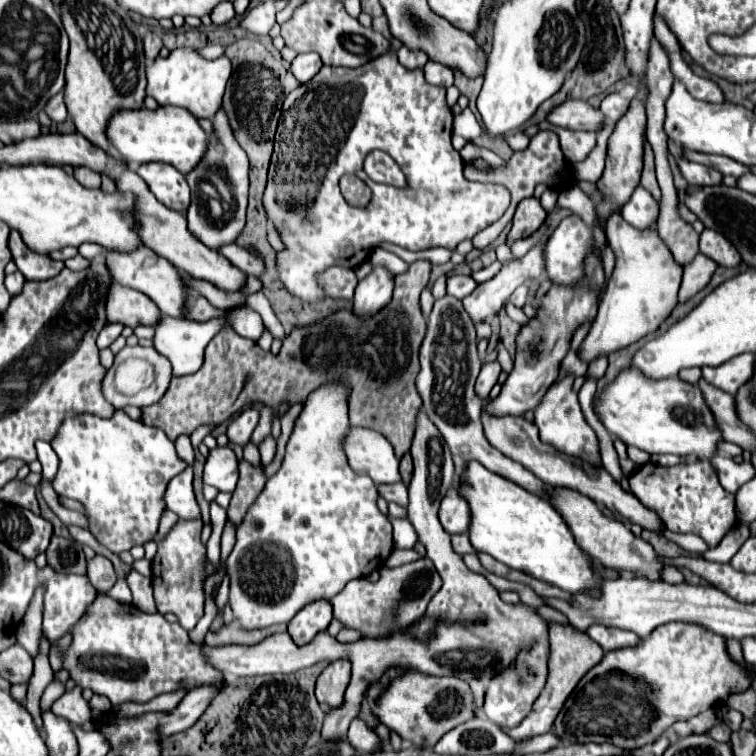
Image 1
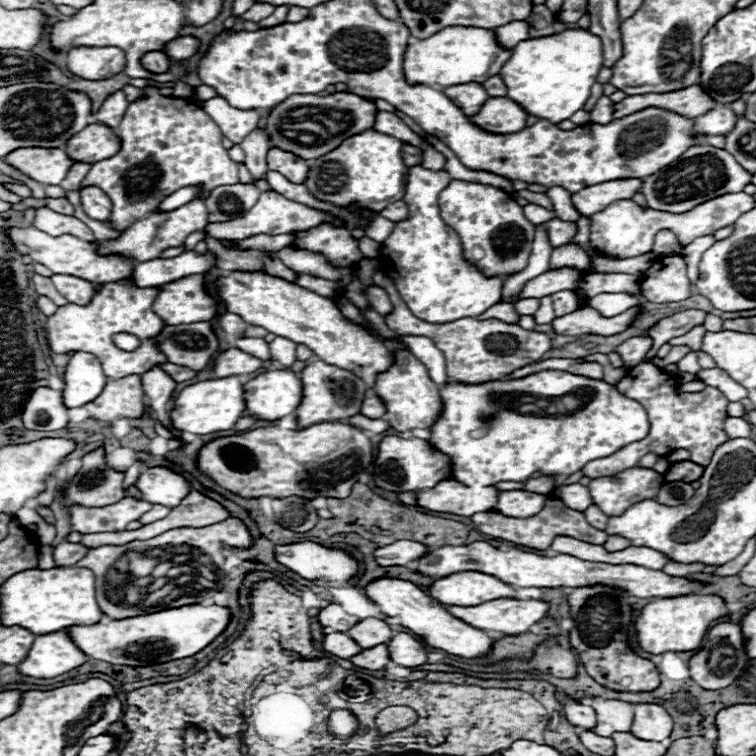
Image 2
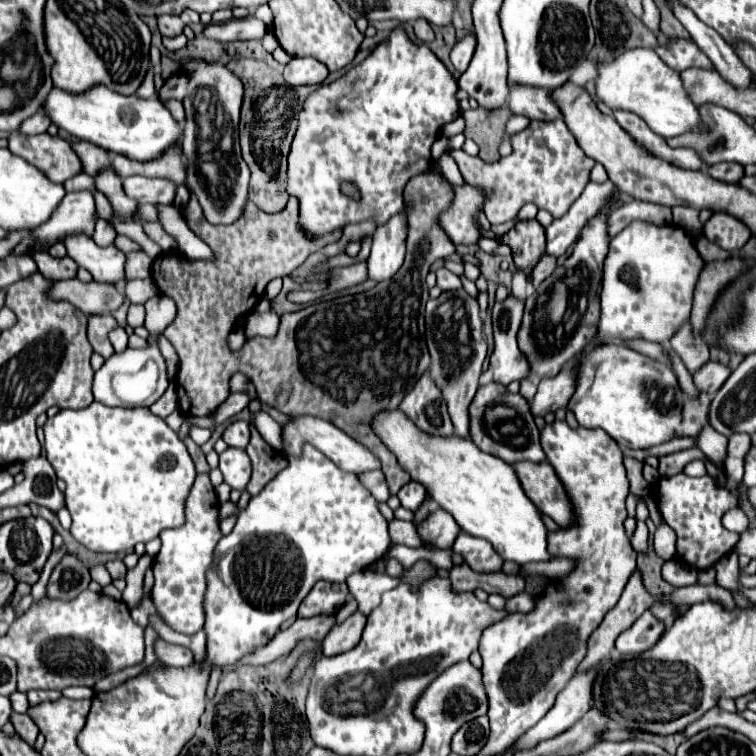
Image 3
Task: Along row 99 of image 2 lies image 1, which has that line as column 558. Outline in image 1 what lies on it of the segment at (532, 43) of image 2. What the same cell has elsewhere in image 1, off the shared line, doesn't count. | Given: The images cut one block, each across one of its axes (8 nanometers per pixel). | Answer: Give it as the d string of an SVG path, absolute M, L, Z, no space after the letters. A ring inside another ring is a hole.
M474 460L468 462L462 478L466 482L462 496L468 500L472 512L470 542L478 552L488 552L508 568L520 570L570 594L600 598L602 578L596 570L598 562L576 544L566 520L562 520L562 514L548 500L530 494L510 480L502 480L502 476Z

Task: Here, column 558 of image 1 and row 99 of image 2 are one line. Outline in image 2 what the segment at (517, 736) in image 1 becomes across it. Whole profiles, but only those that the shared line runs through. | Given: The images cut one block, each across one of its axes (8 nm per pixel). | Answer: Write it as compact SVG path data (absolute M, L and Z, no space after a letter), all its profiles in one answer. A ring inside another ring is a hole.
M692 84L684 90L676 90L667 93L648 93L636 98L624 98L614 106L614 118L624 118L628 114L640 112L644 108L662 108L662 110L672 110L680 116L686 118L696 118L706 114L716 106L716 102L698 86Z

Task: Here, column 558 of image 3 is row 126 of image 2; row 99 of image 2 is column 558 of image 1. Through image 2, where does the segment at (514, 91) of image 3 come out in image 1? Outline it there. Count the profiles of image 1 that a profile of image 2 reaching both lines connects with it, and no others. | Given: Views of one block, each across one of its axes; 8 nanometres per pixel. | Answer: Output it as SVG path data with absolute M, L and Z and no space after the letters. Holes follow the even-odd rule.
M568 100L566 104L556 106L554 112L550 112L548 122L560 128L568 130L588 130L588 132L598 132L602 126L608 122L604 114L590 106L588 102L580 100Z

